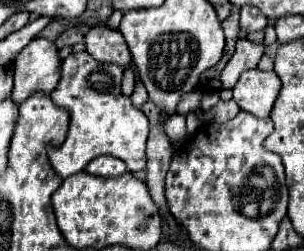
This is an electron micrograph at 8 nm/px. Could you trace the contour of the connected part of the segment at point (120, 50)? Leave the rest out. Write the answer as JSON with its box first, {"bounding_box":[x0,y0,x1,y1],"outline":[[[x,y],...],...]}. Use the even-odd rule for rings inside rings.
{"bounding_box":[85,25,131,67],"outline":[[[107,25],[91,27],[91,31],[87,31],[85,35],[85,45],[87,45],[87,51],[97,61],[119,63],[123,67],[131,63],[131,53],[127,49],[123,35],[115,29],[109,29]]]}

